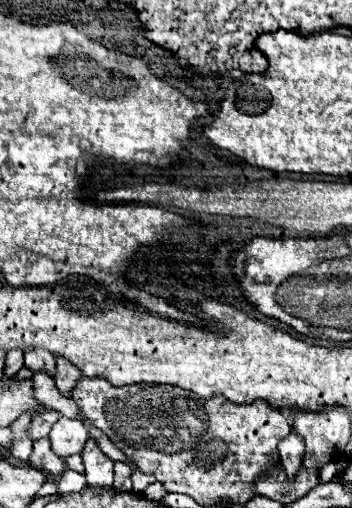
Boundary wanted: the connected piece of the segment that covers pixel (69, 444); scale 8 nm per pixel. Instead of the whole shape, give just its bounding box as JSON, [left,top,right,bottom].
[50,416,88,458]

